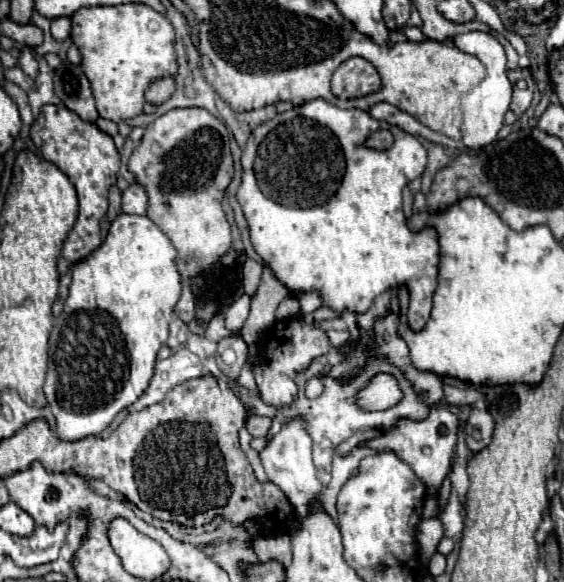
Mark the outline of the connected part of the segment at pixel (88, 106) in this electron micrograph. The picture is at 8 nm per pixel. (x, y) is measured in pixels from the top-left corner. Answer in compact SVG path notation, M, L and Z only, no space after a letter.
M62 62L54 74L54 94L64 102L64 106L76 112L86 122L96 122L98 110L90 82L80 66Z

